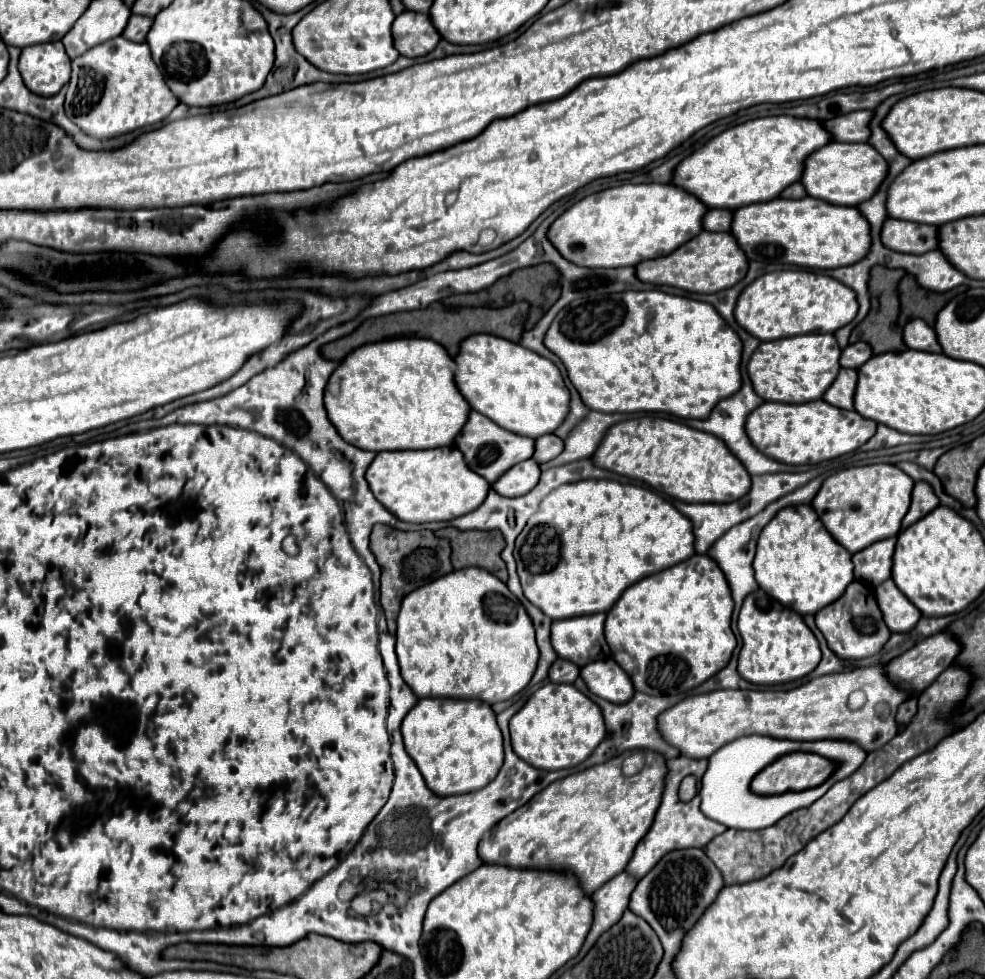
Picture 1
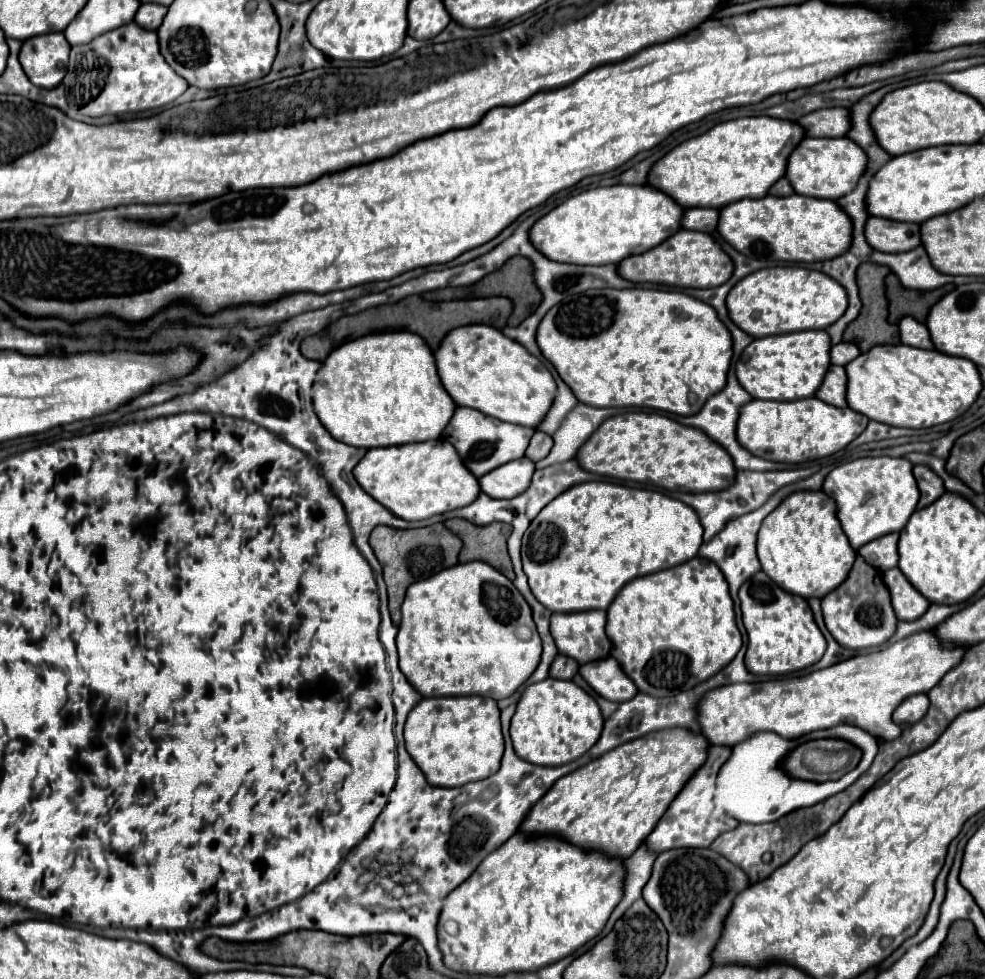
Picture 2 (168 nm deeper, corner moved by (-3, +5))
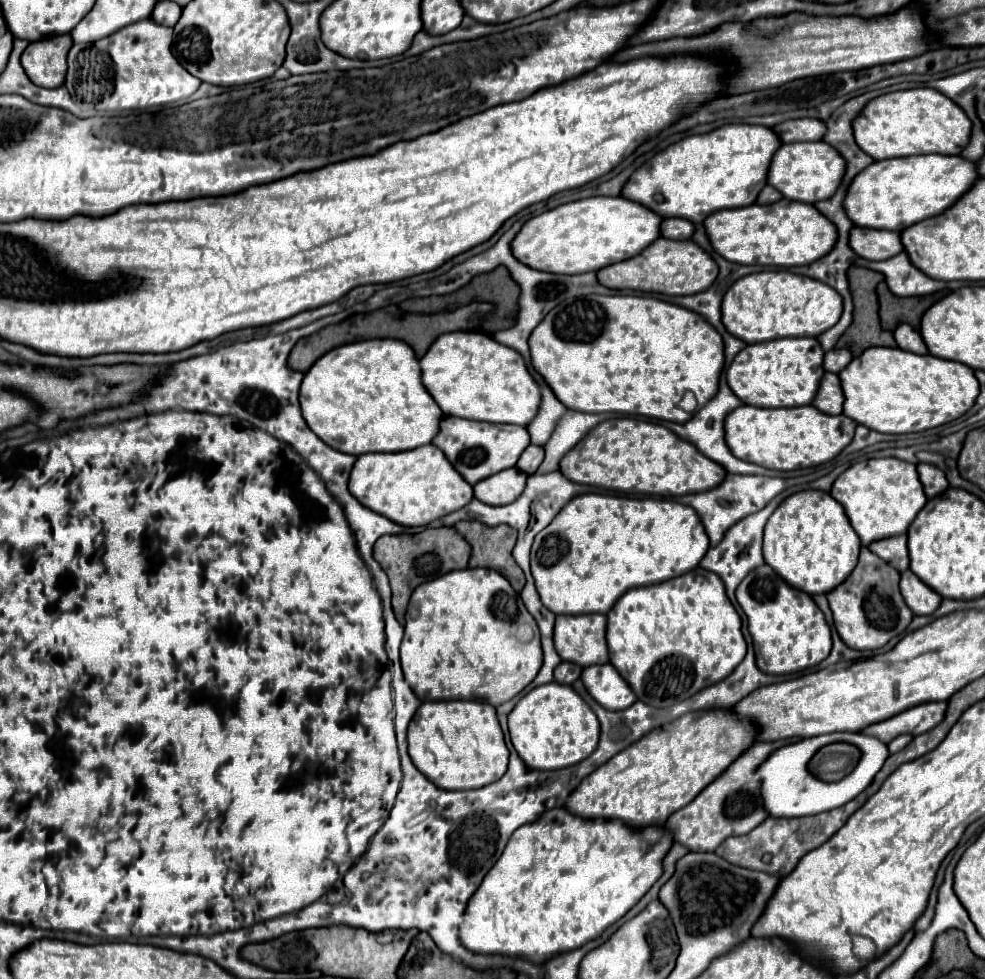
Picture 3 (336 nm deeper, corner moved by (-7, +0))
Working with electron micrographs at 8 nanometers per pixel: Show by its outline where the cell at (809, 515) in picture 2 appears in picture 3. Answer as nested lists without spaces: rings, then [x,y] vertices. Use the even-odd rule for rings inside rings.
[[[803,490],[787,500],[771,514],[765,526],[763,558],[789,586],[807,594],[827,594],[839,586],[855,568],[861,542],[851,528],[843,506],[821,490]]]

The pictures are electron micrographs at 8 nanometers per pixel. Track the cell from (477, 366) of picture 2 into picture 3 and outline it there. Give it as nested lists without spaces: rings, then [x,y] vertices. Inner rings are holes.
[[[483,332],[441,334],[431,344],[429,352],[421,358],[421,370],[423,370],[425,388],[429,390],[429,394],[435,398],[435,402],[447,416],[527,426],[539,412],[541,388],[535,382],[535,378],[529,374],[525,360],[521,358],[521,354],[517,354],[517,350],[497,344],[497,340],[491,338],[489,334],[483,334]]]

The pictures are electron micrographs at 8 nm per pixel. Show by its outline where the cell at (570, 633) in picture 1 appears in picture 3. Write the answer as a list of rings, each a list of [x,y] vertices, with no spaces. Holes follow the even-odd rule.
[[[603,614],[557,616],[555,620],[555,650],[557,654],[581,668],[609,662],[605,640],[607,618]]]

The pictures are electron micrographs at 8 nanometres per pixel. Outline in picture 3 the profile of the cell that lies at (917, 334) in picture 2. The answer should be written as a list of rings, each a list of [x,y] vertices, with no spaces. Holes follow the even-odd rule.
[[[899,324],[893,334],[895,334],[897,346],[901,350],[909,350],[915,354],[927,354],[927,346],[925,346],[921,334],[917,330],[913,330],[909,324]]]

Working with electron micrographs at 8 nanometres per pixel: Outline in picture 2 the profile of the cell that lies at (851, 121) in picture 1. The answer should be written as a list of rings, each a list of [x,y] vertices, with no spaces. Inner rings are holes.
[[[819,109],[803,115],[797,123],[805,129],[807,137],[845,137],[845,129],[849,129],[845,109]]]

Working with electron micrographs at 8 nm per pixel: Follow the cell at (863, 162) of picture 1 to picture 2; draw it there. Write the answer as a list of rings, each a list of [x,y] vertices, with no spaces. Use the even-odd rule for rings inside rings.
[[[805,137],[789,155],[785,177],[799,195],[817,199],[835,199],[849,193],[849,189],[857,185],[863,171],[865,171],[865,153],[861,153],[861,149],[857,149],[857,145],[853,145],[853,141],[849,141],[847,137],[841,139]]]

